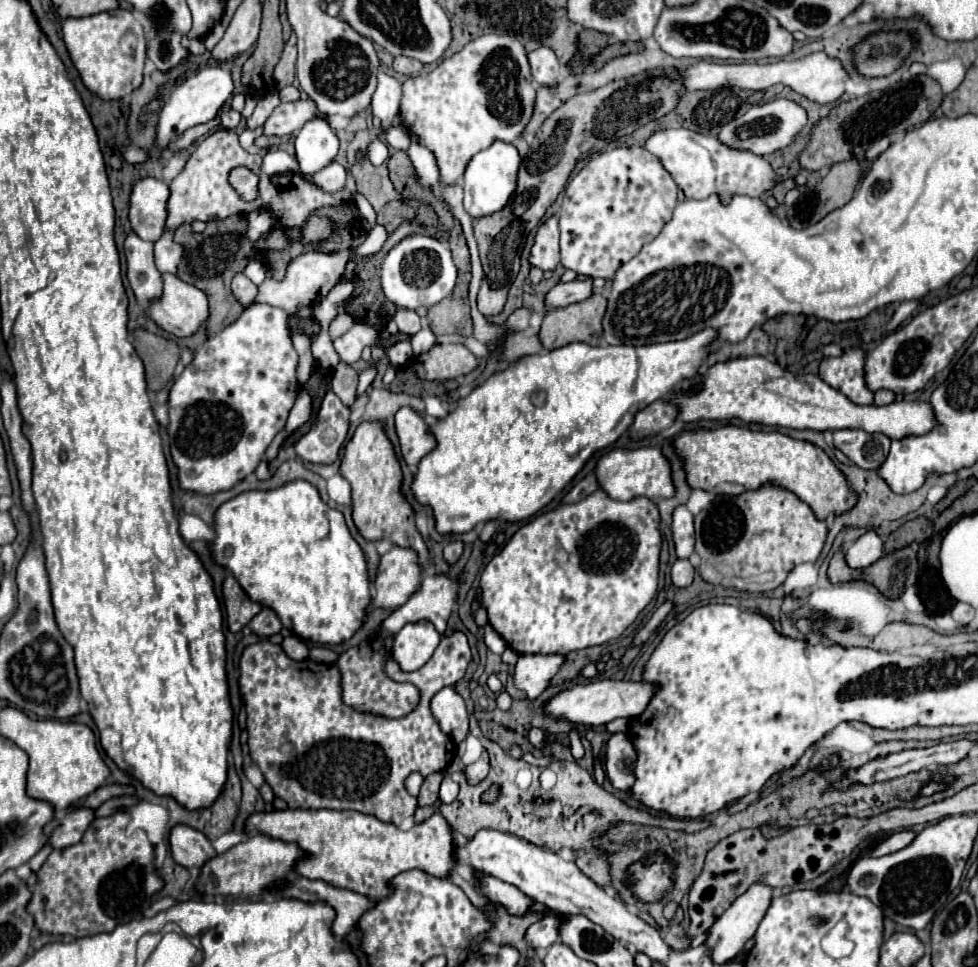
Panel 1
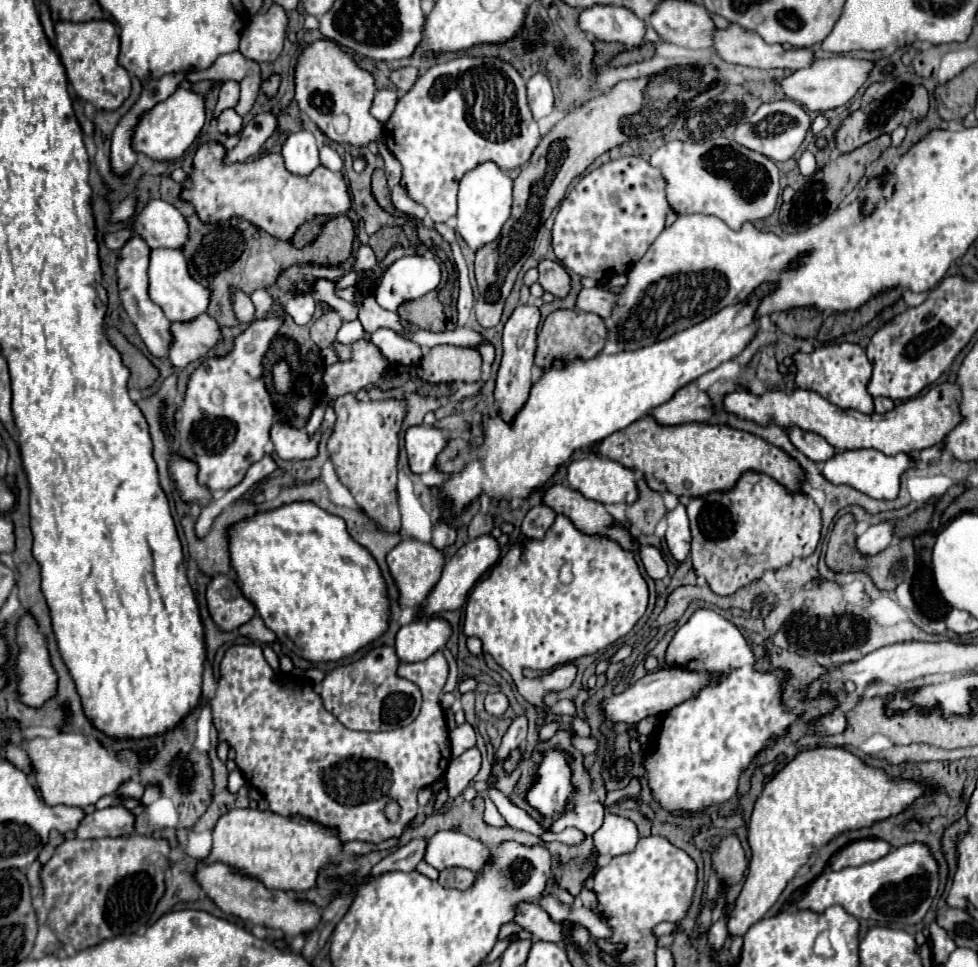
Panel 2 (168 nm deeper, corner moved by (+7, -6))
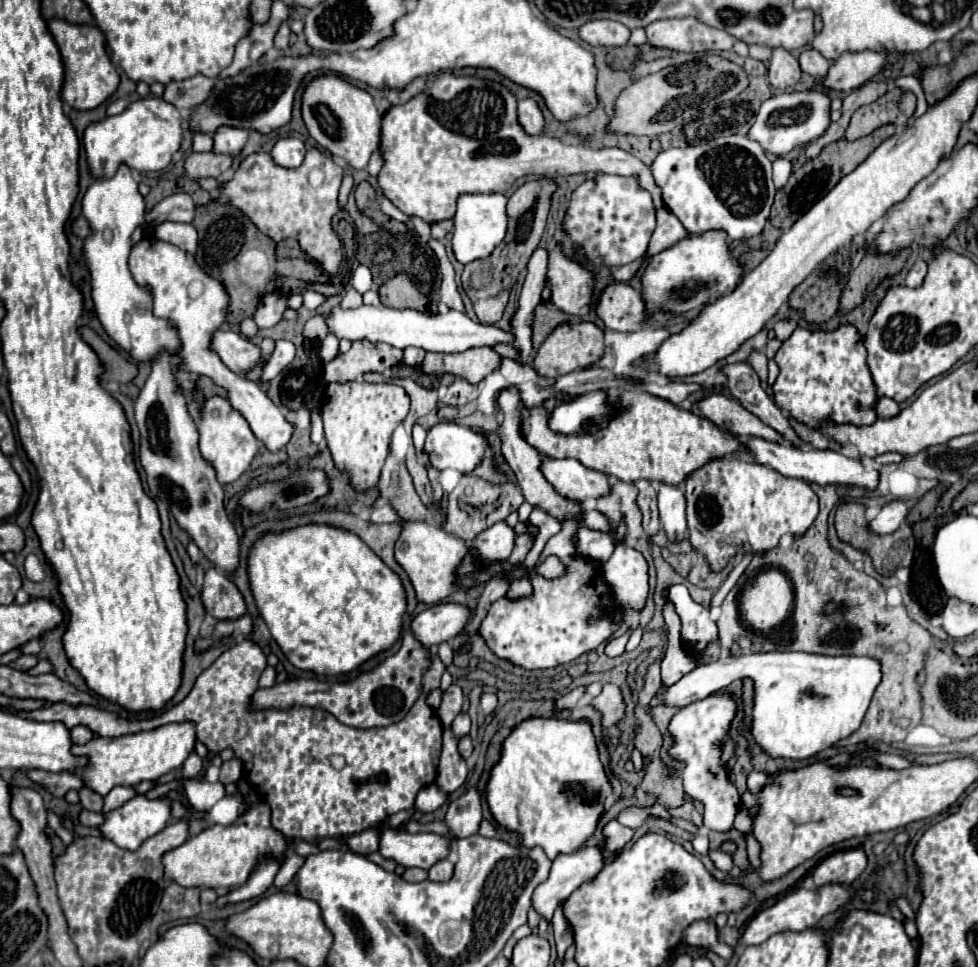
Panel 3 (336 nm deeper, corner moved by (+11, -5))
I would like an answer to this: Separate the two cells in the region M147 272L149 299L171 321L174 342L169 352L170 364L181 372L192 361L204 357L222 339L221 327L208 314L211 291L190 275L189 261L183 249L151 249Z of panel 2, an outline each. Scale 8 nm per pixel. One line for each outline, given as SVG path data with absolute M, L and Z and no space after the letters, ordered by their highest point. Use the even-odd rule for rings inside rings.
M151 249L147 272L149 299L164 311L171 322L191 323L199 315L208 314L211 291L190 275L189 261L183 249Z
M210 314L199 315L191 323L171 322L174 336L169 352L170 364L177 372L204 357L222 339L222 330Z

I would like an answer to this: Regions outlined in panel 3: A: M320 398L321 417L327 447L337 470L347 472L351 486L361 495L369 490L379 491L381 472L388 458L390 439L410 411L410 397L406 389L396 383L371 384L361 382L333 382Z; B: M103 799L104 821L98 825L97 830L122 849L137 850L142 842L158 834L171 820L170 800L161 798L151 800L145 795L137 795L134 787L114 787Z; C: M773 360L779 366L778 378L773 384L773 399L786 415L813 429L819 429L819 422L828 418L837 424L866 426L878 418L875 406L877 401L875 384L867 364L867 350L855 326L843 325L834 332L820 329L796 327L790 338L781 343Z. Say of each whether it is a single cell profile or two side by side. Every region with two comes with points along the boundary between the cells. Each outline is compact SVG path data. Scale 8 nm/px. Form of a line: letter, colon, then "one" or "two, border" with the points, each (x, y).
A: one
B: two, border (136, 795), (121, 805), (103, 813)
C: one

